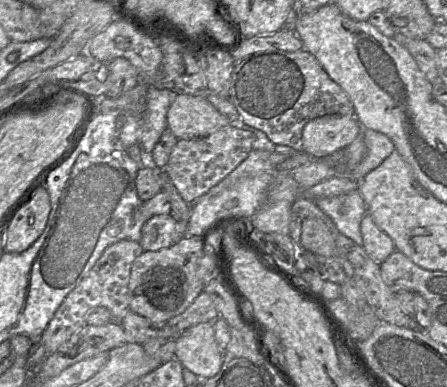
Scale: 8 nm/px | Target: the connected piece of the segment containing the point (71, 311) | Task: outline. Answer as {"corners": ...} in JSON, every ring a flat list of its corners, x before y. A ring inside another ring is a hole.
{"corners":[[123,239,108,246,85,278,65,297,40,336,40,342,50,356,86,324,86,315,97,306,110,310,112,320,120,322,129,309,128,283,132,264,144,252,138,241]]}

